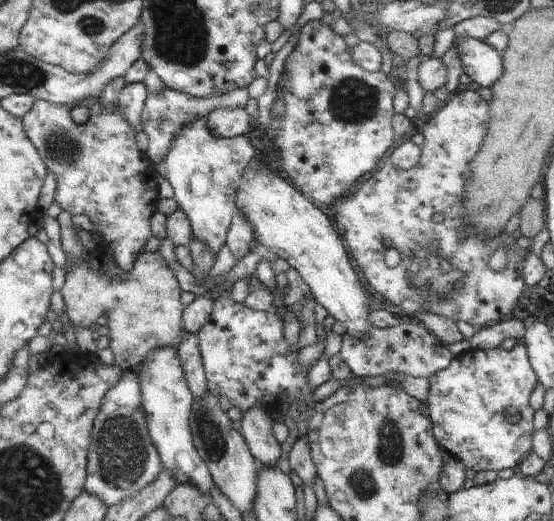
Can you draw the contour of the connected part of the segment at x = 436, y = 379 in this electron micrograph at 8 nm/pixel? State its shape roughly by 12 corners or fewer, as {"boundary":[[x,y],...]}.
{"boundary":[[524,345],[472,348],[429,379],[441,447],[476,473],[530,450]]}

